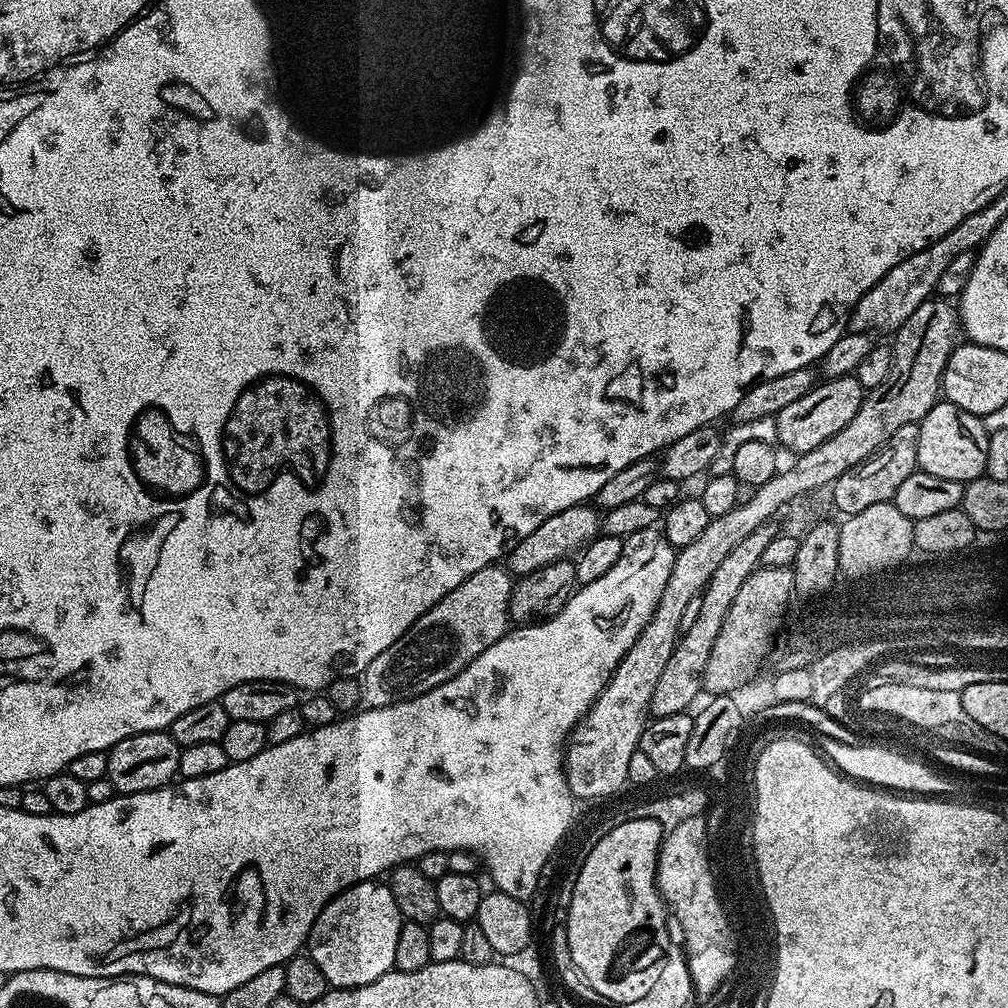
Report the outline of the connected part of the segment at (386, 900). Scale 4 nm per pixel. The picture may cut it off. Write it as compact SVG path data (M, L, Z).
M363 880L338 893L318 914L306 941L306 954L326 974L332 988L366 986L395 969L394 949L404 923L387 883Z

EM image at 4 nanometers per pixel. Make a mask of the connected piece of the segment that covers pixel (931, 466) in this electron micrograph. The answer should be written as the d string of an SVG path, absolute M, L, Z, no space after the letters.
M938 402L919 423L918 468L934 478L950 478L969 482L985 475L986 454L988 453L988 433L981 417L970 414L958 406Z

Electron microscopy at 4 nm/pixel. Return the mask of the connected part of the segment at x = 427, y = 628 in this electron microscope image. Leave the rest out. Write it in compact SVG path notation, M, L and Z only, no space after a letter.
M495 563L478 570L478 574L470 574L462 586L454 586L450 594L418 617L394 646L382 650L382 654L364 668L359 677L361 705L381 708L397 704L426 694L466 670L482 650L494 646L494 642L509 631L513 585L512 573Z

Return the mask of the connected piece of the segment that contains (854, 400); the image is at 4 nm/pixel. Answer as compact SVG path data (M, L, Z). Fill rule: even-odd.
M856 375L825 379L823 383L817 383L808 393L775 415L777 441L781 449L789 448L792 454L814 450L814 446L822 446L826 438L834 438L834 434L838 434L838 430L842 430L854 414L858 414L858 406L862 406L866 389L860 385Z

